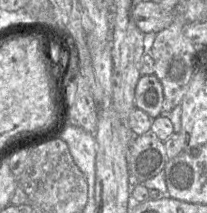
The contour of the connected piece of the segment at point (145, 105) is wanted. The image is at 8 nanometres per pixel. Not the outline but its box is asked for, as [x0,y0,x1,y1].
[135,75,164,119]

